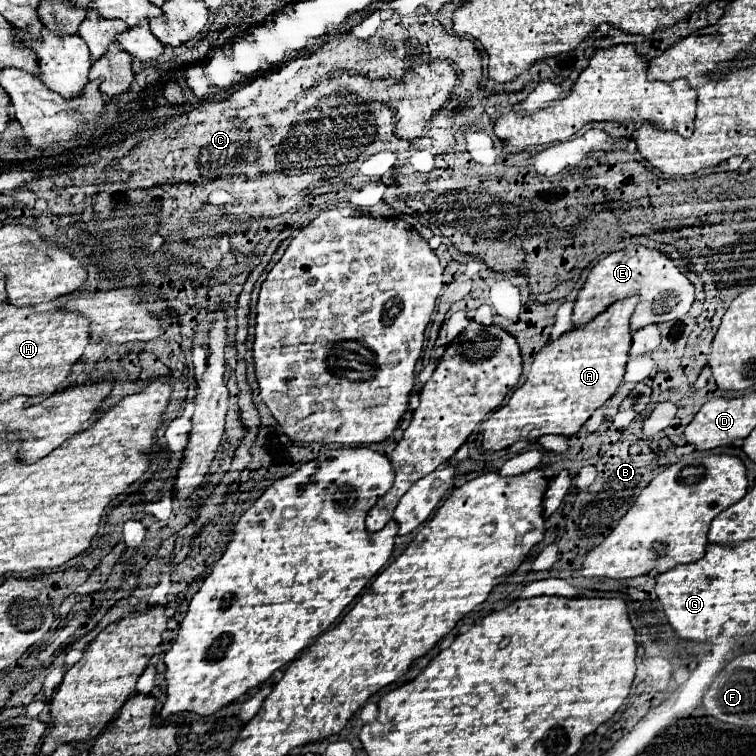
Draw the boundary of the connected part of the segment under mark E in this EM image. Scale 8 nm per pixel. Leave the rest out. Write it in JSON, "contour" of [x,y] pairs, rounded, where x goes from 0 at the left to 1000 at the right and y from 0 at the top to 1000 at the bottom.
{"contour":[[[844,324],[839,329],[823,329],[804,335],[796,345],[791,345],[772,374],[772,380],[765,388],[765,396],[759,401],[759,430],[772,430],[788,417],[794,417],[804,403],[810,403],[817,396],[828,396],[833,390],[847,390],[844,401],[844,417],[841,427],[836,427],[836,435],[854,433],[860,427],[878,427],[902,419],[913,411],[918,401],[918,377],[910,372],[910,366],[899,358],[894,345],[870,329],[860,329],[852,324]]]}

